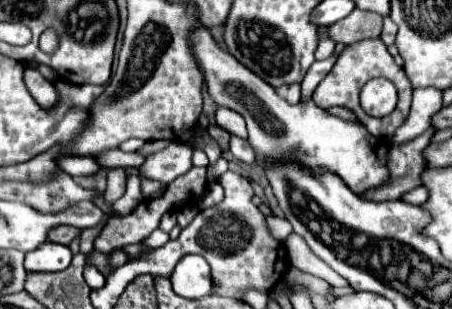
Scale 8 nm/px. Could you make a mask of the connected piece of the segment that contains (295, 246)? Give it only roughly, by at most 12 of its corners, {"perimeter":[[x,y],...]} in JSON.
{"perimeter":[[294,233],[284,245],[296,269],[318,275],[336,287],[348,287],[324,261],[310,253]]}

